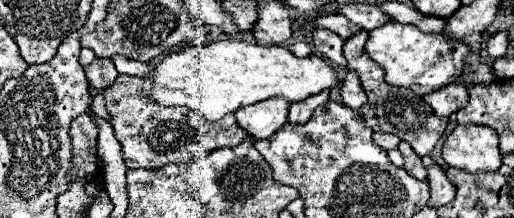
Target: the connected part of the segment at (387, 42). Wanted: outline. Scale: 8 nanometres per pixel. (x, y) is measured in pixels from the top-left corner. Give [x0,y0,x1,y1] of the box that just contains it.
[367,22,471,96]

